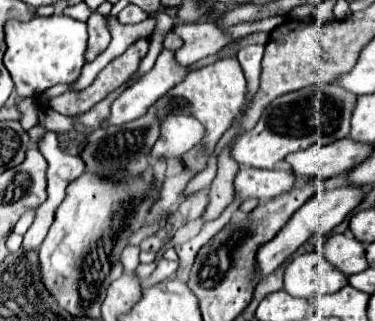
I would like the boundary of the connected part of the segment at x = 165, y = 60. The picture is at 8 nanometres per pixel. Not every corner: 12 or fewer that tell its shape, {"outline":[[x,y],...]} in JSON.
{"outline":[[163,49],[155,67],[111,105],[107,123],[145,115],[189,67]]}

